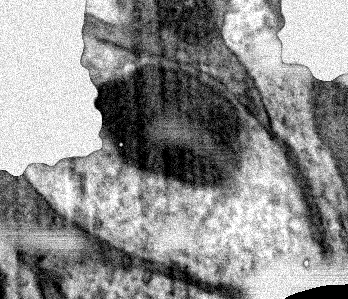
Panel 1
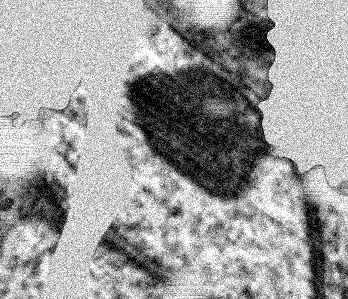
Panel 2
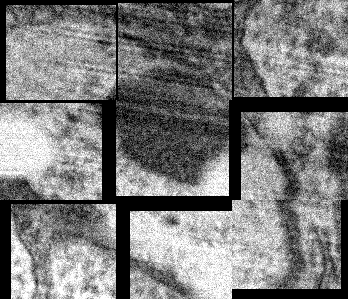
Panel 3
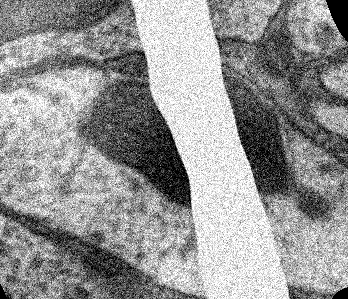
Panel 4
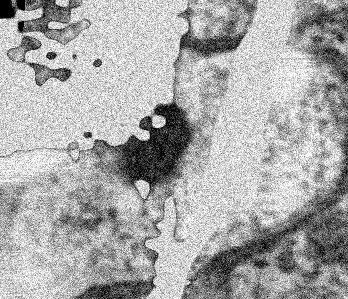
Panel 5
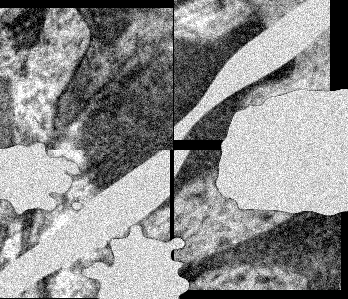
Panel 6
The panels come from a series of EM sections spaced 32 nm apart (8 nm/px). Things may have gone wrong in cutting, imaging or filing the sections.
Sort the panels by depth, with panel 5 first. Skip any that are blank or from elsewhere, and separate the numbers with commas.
5, 3, 2, 1, 4, 6

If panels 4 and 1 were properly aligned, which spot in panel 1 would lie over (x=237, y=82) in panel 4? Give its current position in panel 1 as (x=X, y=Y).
(x=202, y=82)

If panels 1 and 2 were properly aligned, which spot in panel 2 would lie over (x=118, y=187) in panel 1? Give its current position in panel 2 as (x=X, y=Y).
(x=145, y=172)

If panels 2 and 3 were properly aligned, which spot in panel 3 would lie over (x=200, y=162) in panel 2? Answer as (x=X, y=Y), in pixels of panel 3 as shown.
(x=170, y=154)

